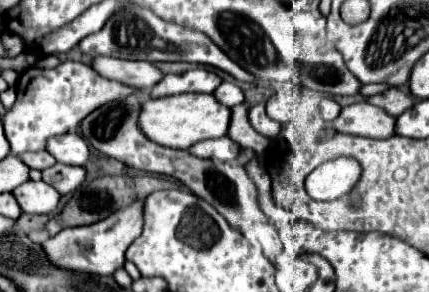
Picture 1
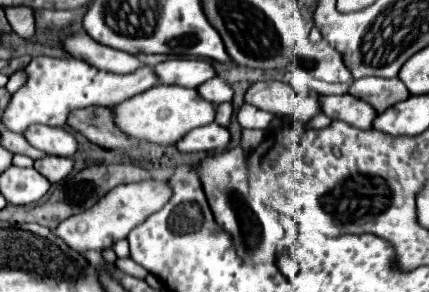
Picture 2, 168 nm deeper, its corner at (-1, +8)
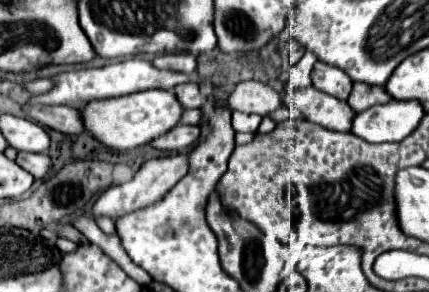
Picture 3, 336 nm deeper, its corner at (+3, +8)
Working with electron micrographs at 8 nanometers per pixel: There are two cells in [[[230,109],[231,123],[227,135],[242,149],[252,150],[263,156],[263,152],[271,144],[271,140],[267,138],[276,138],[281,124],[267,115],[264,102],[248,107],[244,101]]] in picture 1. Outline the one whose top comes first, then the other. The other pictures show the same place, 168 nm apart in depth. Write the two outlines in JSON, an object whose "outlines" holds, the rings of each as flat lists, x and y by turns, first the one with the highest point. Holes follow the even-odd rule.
{"outlines":[[[241,102,231,109,231,123,227,135,234,140,242,149,249,149,263,156,263,152,269,148,271,140,262,136,255,128,251,127,248,117,248,104]],[[258,102,248,109,249,122,256,132,267,138,276,138,281,130,281,124,267,115,264,102]]]}

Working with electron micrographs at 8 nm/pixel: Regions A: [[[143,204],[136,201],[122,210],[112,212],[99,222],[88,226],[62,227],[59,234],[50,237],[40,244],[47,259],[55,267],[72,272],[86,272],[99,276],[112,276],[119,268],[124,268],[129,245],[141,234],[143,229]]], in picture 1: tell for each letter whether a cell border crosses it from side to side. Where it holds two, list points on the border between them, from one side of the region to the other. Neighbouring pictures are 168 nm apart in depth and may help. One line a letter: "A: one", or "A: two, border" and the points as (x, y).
A: one

